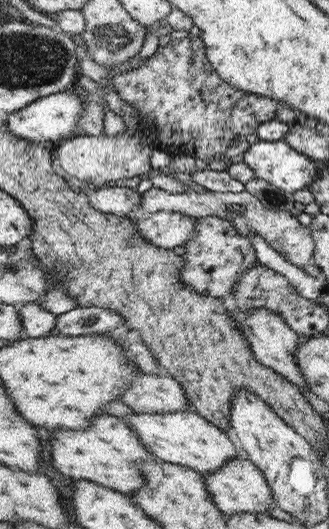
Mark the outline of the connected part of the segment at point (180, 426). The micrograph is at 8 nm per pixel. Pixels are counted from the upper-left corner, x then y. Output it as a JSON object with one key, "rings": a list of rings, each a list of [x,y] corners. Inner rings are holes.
{"rings":[[[192,410],[166,414],[136,412],[124,420],[138,433],[155,460],[185,466],[201,474],[220,470],[238,454],[236,446],[222,429]]]}

